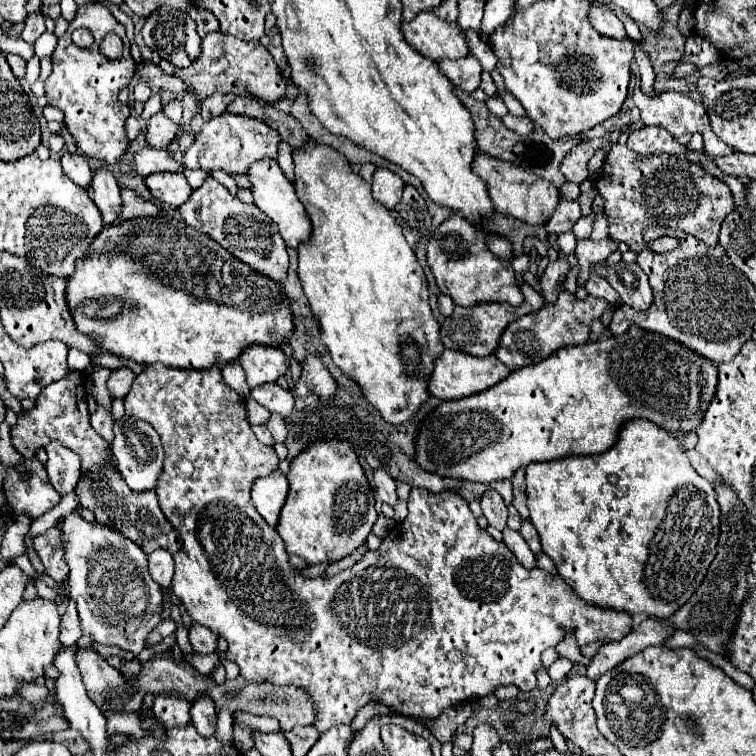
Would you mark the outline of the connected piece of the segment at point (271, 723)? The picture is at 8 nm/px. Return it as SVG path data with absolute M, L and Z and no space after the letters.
M236 713L234 715L234 743L236 749L246 753L254 747L252 743L252 731L260 731L260 733L276 733L280 731L280 725L276 723L276 719L270 717L258 717L258 715L250 715L250 713Z

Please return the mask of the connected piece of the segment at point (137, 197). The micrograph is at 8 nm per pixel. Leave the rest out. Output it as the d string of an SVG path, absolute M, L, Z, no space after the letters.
M120 189L122 195L122 207L120 207L120 219L132 219L132 217L152 217L158 215L158 207L152 201L146 201L138 191L134 189Z

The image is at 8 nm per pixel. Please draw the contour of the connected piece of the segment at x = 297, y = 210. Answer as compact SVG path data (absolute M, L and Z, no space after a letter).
M308 139L308 143L292 153L292 159L296 165L296 191L276 161L264 157L248 167L246 177L252 183L254 205L276 223L288 247L298 247L298 279L308 305L320 323L320 339L328 347L334 365L362 387L366 399L376 405L388 423L400 425L428 399L426 387L434 369L434 359L444 349L440 341L440 323L434 319L428 303L430 293L424 271L416 261L412 247L406 243L396 219L372 197L370 183L352 169L350 161L340 151Z

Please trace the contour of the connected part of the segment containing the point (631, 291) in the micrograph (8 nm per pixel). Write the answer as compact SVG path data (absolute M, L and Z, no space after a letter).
M606 259L598 261L602 269L606 269L606 281L618 291L622 303L630 305L636 311L646 311L652 303L652 289L648 283L648 275L640 269L638 263L616 263L610 265Z

